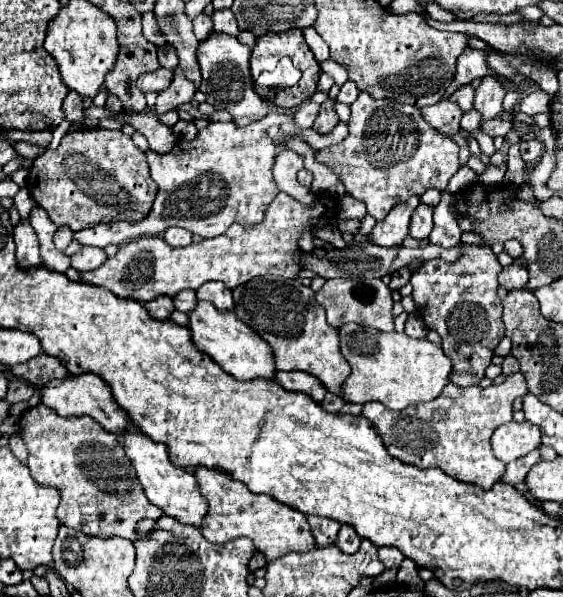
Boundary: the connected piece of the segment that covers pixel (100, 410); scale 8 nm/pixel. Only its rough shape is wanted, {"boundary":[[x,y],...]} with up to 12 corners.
{"boundary":[[97,374],[51,380],[43,404],[123,434],[129,416]]}

